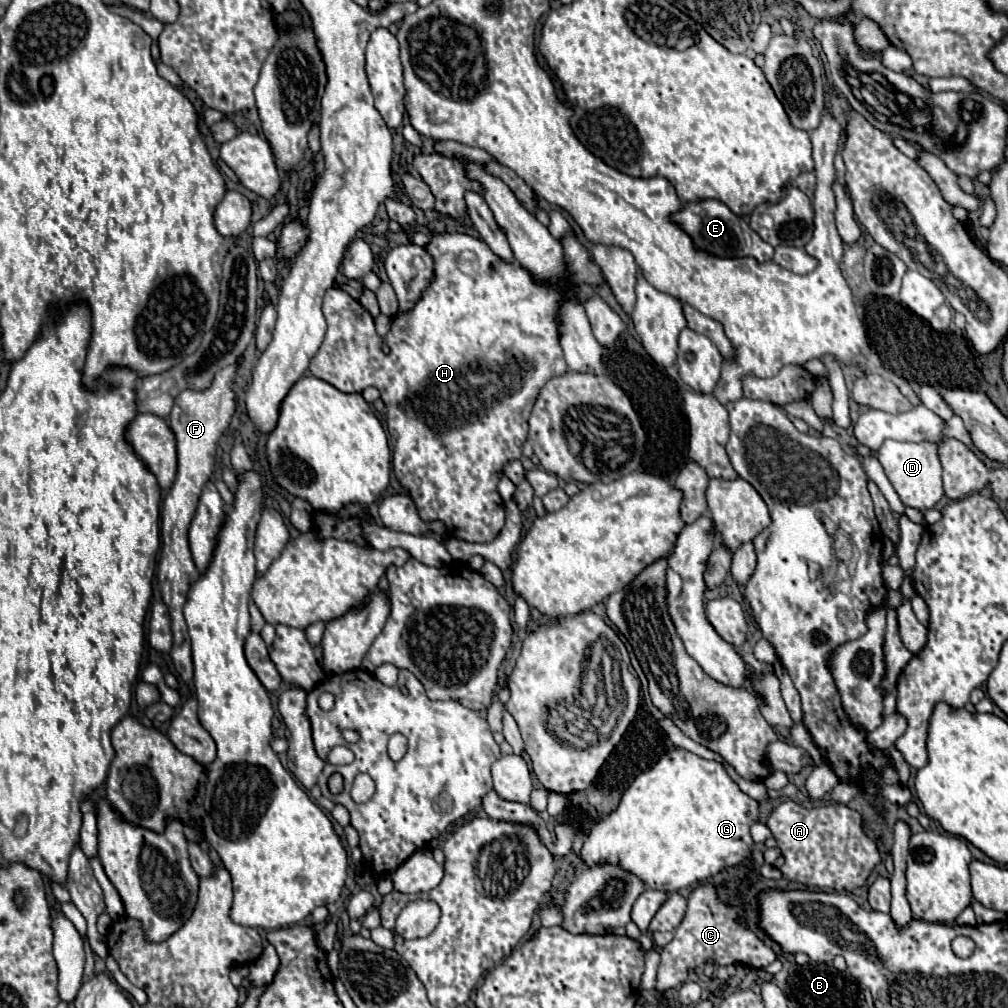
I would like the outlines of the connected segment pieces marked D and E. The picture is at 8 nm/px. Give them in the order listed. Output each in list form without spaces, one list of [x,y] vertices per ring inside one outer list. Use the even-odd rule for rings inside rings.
[[[885,440],[883,446],[879,448],[877,458],[905,506],[911,506],[917,510],[929,510],[937,506],[937,502],[941,500],[943,484],[941,484],[941,462],[937,458],[937,446],[939,442],[915,444],[915,442]]]
[[[701,200],[701,202],[689,202],[683,206],[683,210],[679,210],[677,214],[673,214],[673,220],[693,238],[693,244],[699,250],[709,250],[711,254],[723,256],[723,258],[743,258],[743,256],[751,256],[757,262],[767,262],[773,258],[775,248],[769,246],[767,242],[763,242],[759,238],[757,232],[753,232],[749,228],[749,224],[733,214],[723,202],[717,200]]]

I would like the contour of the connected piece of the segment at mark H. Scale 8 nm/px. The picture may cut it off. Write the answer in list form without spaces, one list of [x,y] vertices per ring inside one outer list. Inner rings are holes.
[[[433,232],[433,240],[427,246],[427,250],[435,260],[435,278],[433,278],[431,286],[425,290],[425,294],[417,300],[417,304],[411,312],[397,314],[393,318],[391,332],[385,338],[377,336],[373,318],[361,306],[359,300],[351,298],[341,288],[329,288],[325,292],[323,304],[325,304],[325,318],[327,318],[327,334],[325,334],[321,348],[311,358],[309,370],[313,372],[313,376],[333,384],[335,388],[339,388],[341,392],[347,392],[347,394],[363,392],[367,386],[375,386],[381,392],[381,400],[387,406],[387,430],[389,430],[389,442],[391,442],[391,450],[393,450],[393,470],[413,472],[413,494],[419,494],[419,516],[423,520],[443,520],[451,528],[453,538],[461,538],[465,542],[491,542],[491,540],[495,540],[495,536],[501,532],[501,528],[505,524],[505,504],[497,492],[497,482],[503,474],[503,466],[511,458],[521,458],[521,446],[527,440],[527,420],[529,420],[533,402],[537,398],[537,390],[541,390],[541,386],[549,378],[553,378],[553,374],[563,374],[567,370],[567,364],[561,354],[561,346],[557,342],[557,306],[561,304],[561,290],[559,290],[559,286],[537,284],[533,280],[533,276],[525,268],[521,268],[517,262],[513,262],[513,264],[501,262],[501,258],[497,258],[497,254],[493,254],[493,250],[489,250],[489,246],[483,240],[471,238],[467,234]],[[467,252],[471,252],[475,256],[475,266],[471,266],[471,270],[465,272],[461,268],[459,260],[473,258],[473,256],[467,256]],[[381,344],[387,344],[391,348],[391,352],[387,356],[381,352]]]

